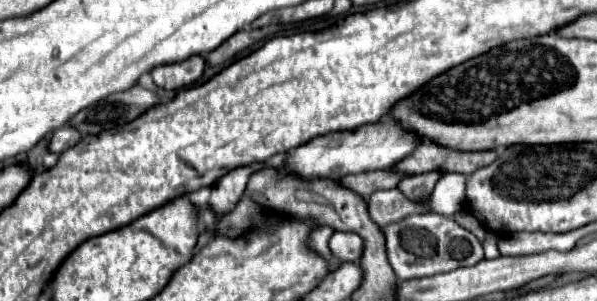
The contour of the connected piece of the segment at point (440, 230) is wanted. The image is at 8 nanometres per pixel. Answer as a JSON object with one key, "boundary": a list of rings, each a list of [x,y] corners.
{"boundary":[[[437,213],[407,215],[401,221],[383,227],[383,235],[389,263],[399,281],[431,277],[435,273],[447,273],[459,267],[471,267],[483,259],[483,247],[477,237],[471,231],[459,227],[451,217]]]}

